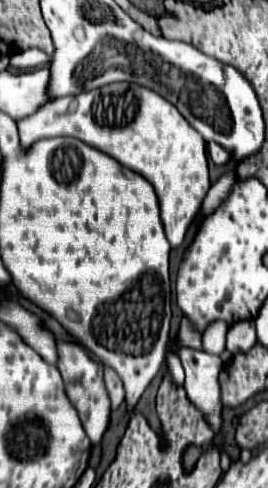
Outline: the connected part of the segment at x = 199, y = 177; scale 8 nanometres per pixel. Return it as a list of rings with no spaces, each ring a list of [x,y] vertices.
[[[118,82],[100,90],[52,100],[16,124],[22,146],[52,136],[74,136],[142,174],[156,190],[160,218],[170,246],[178,248],[182,244],[210,188],[206,142],[160,94],[138,84]]]

